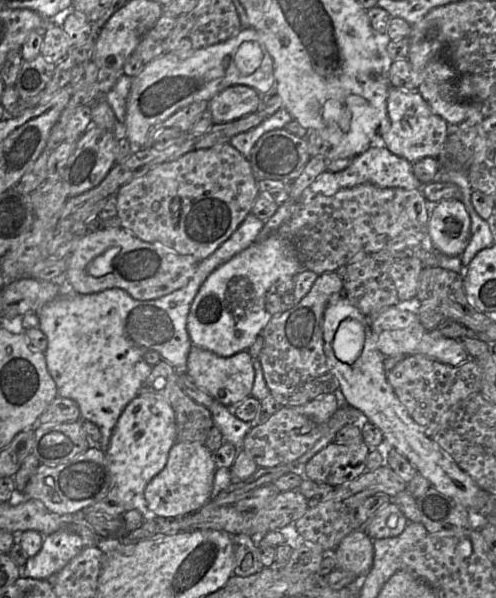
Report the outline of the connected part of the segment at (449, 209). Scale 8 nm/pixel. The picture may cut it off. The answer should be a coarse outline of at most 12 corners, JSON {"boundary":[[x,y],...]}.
{"boundary":[[462,201],[428,202],[437,252],[461,256],[470,238]]}

